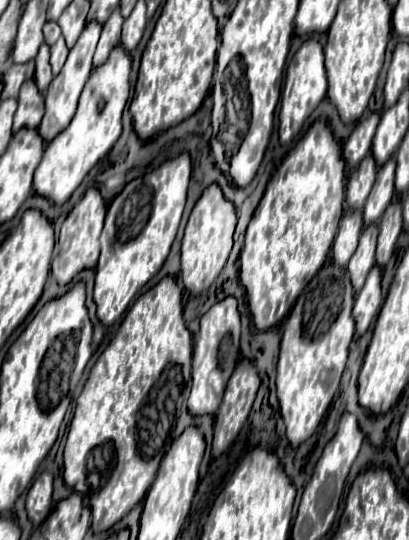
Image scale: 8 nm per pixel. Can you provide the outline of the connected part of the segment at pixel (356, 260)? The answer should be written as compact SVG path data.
M378 226L364 228L364 232L360 236L358 250L350 258L348 274L350 274L350 280L352 280L354 292L362 290L362 282L366 282L366 274L372 270L372 266L376 266L376 260L374 260L376 238L378 238Z

